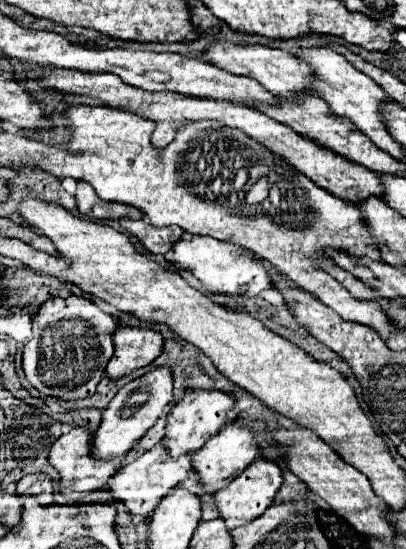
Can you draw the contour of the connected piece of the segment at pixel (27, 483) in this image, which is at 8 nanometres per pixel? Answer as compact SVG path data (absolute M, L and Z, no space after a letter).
M26 475L16 483L16 495L40 495L50 493L54 489L54 481L46 475Z

